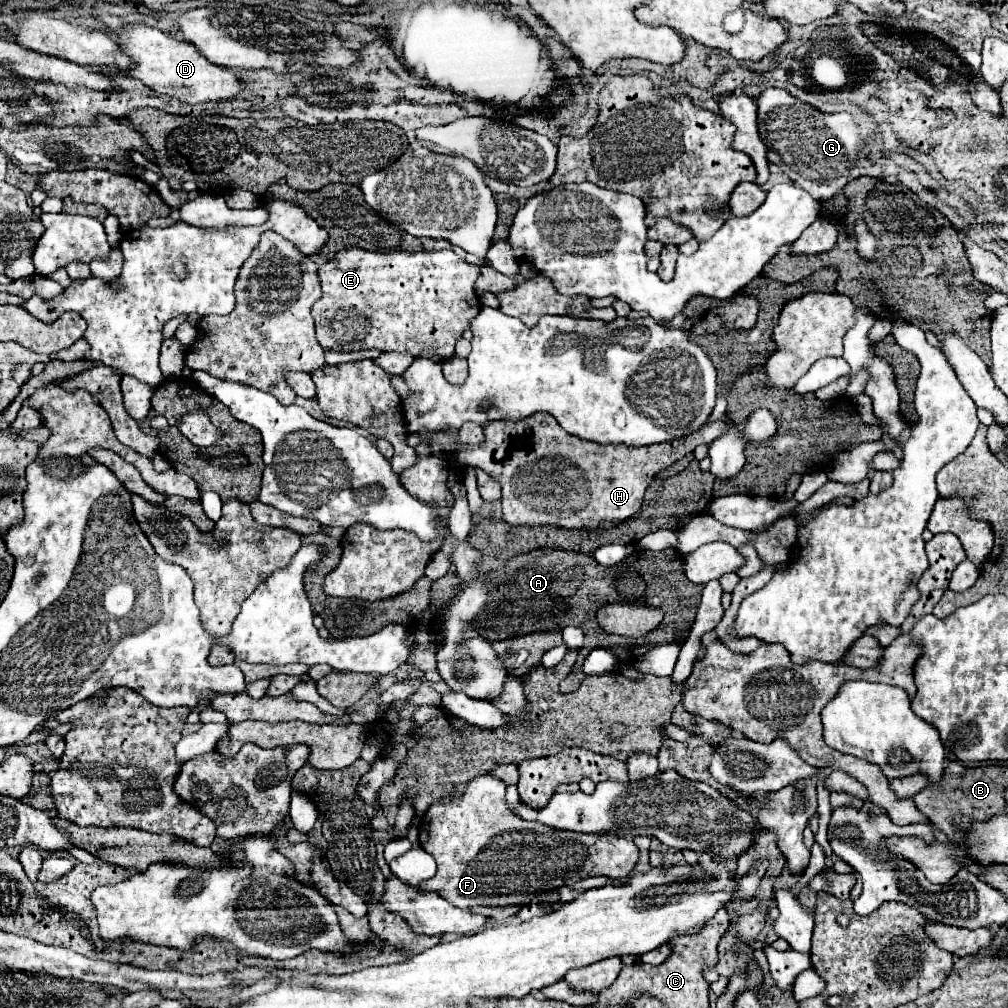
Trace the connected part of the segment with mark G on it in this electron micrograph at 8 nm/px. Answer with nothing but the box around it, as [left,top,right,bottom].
[756,86,860,198]

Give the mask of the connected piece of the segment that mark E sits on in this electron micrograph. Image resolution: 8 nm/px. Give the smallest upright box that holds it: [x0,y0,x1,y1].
[312,248,480,362]

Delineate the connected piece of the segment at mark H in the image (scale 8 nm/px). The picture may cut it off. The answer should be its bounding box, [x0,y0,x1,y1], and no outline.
[460,412,728,530]

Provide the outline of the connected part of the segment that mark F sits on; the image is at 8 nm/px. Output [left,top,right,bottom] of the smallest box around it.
[418,776,640,920]

